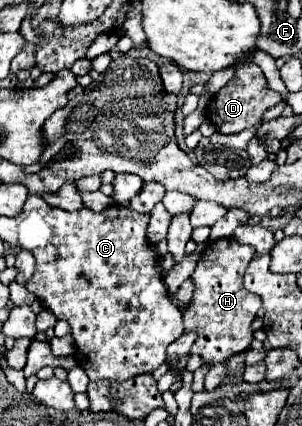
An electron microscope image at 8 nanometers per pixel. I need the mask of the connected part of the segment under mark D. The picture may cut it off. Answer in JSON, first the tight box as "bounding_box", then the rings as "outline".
{"bounding_box":[206,62,282,134],"outline":[[[250,62],[250,66],[242,66],[242,70],[234,72],[230,82],[226,86],[222,86],[220,92],[210,100],[206,112],[220,134],[236,134],[236,132],[242,132],[242,130],[262,122],[262,114],[268,108],[276,106],[278,102],[282,102],[280,94],[268,88],[268,82],[264,78],[262,70]]]}

